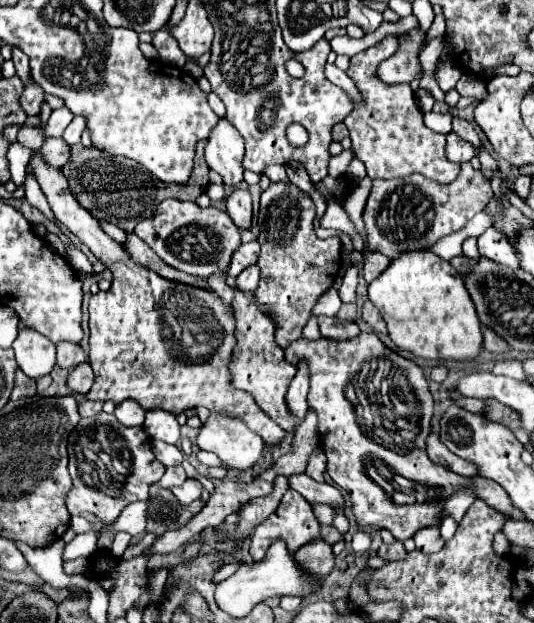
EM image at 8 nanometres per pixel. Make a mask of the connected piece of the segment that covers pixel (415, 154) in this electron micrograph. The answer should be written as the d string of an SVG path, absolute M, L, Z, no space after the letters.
M388 36L380 44L350 58L350 68L346 70L346 74L354 80L356 88L360 88L360 94L364 96L364 104L354 108L344 120L350 132L352 152L358 160L364 162L370 178L404 178L418 172L430 180L448 184L456 180L460 164L452 163L446 158L446 136L436 134L424 126L422 110L418 108L414 92L408 84L386 86L376 76L378 64L390 58L396 48L398 40L394 36Z

